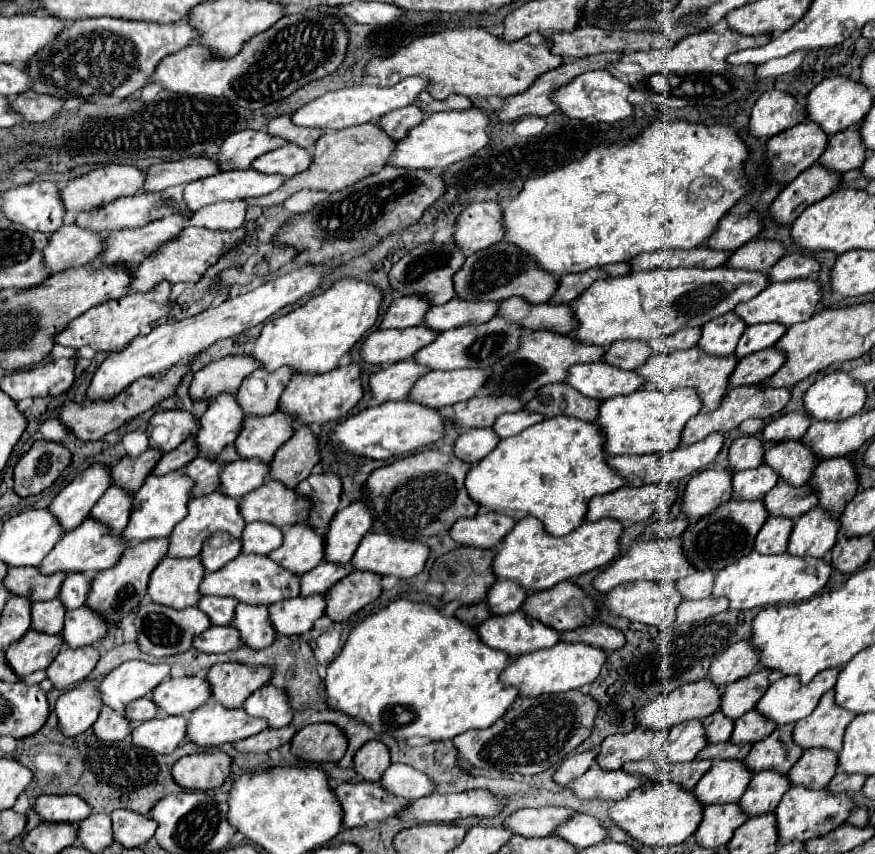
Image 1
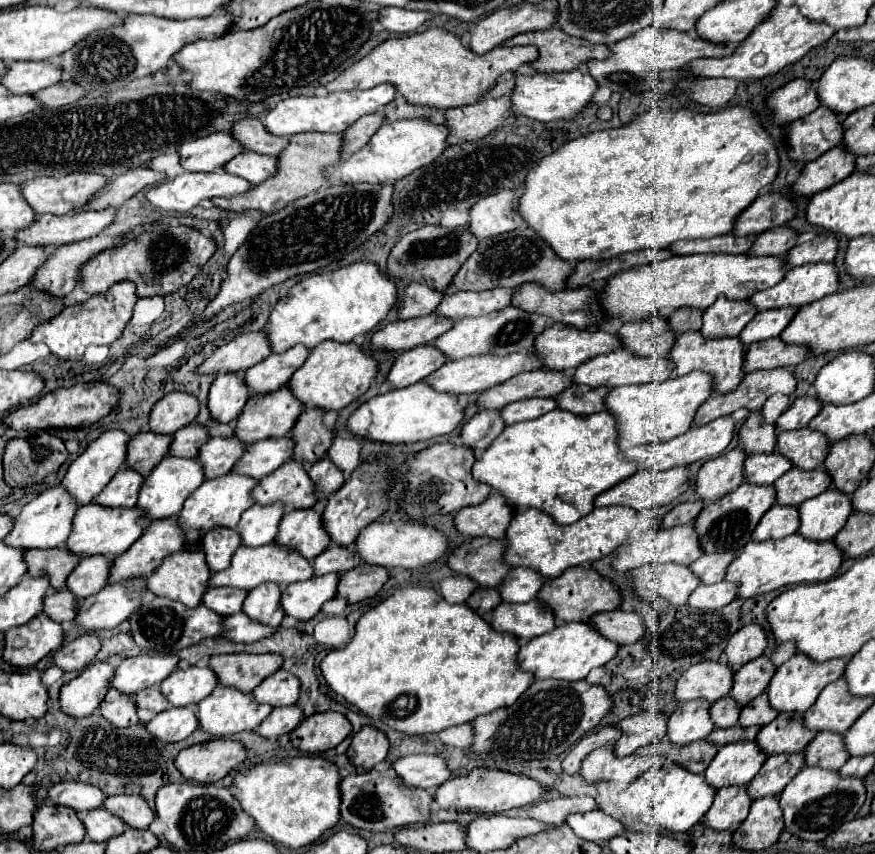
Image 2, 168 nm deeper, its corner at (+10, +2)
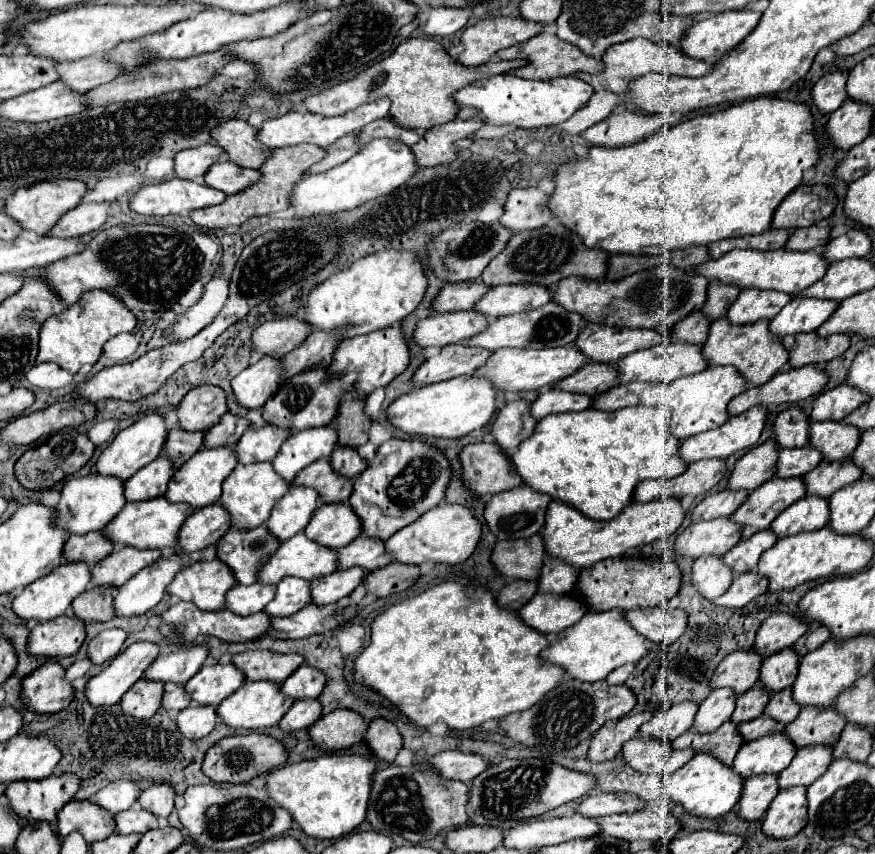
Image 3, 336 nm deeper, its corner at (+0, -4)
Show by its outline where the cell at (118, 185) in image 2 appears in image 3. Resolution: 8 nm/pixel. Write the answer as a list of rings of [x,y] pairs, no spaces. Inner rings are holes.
[[[78,204],[78,208],[72,208],[54,224],[54,228],[48,232],[48,236],[56,238],[82,238],[94,230],[98,230],[106,218],[108,218],[110,204]]]

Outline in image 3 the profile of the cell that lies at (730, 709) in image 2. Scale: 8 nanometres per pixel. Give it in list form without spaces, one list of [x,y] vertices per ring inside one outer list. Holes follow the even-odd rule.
[[[762,684],[752,686],[748,692],[738,696],[736,710],[732,714],[732,722],[742,724],[742,722],[748,722],[748,720],[754,720],[754,718],[762,716],[768,700],[770,700],[770,694],[762,688]]]

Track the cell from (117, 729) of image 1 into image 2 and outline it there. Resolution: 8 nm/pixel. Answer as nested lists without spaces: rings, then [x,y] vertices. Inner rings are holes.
[[[110,688],[100,704],[100,714],[104,720],[112,722],[116,728],[128,728],[136,724],[136,706],[132,700],[118,690]]]

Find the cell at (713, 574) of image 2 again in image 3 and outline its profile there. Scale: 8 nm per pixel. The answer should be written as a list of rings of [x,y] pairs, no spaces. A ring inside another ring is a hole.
[[[770,528],[768,530],[762,530],[762,532],[756,532],[754,536],[738,542],[730,552],[726,552],[724,554],[724,562],[736,574],[756,570],[762,552],[768,550],[776,540],[778,540],[778,536]]]

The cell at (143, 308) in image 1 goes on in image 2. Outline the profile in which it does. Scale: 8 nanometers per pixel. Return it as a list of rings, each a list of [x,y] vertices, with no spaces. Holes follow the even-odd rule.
[[[118,282],[104,294],[98,294],[98,296],[94,296],[86,302],[74,304],[74,306],[66,306],[56,318],[38,326],[32,332],[30,342],[44,342],[52,350],[54,356],[58,356],[62,360],[76,360],[84,354],[86,346],[110,344],[116,338],[120,338],[126,324],[132,318],[132,308],[134,308],[136,300],[138,300],[136,284],[134,282]]]

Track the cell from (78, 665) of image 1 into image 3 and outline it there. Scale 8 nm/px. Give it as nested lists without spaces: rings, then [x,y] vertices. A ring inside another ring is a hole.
[[[120,628],[100,632],[94,640],[90,640],[88,658],[90,658],[94,664],[102,664],[102,662],[114,658],[114,656],[122,650],[122,644],[124,644],[126,636],[128,636],[128,634],[126,634],[124,630],[120,630]]]

